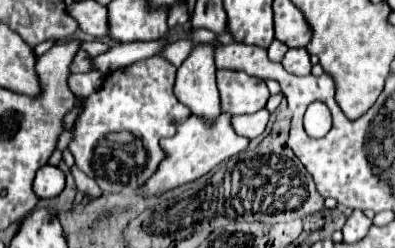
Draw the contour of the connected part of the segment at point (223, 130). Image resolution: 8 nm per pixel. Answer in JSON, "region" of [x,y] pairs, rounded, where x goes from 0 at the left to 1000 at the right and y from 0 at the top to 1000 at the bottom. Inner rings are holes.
{"region":[[[562,452],[537,500],[516,500],[516,484],[506,484],[506,468],[481,468],[466,500],[456,500],[451,532],[435,556],[415,556],[405,581],[425,629],[420,629],[415,661],[405,661],[395,702],[370,734],[370,750],[359,766],[365,790],[390,790],[390,782],[420,774],[441,750],[486,734],[486,726],[527,702],[562,645],[623,605],[633,565],[618,548],[603,548],[592,532],[582,484],[587,484],[587,468],[577,468],[577,452]]]}

